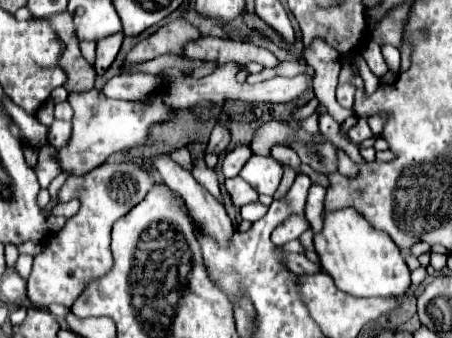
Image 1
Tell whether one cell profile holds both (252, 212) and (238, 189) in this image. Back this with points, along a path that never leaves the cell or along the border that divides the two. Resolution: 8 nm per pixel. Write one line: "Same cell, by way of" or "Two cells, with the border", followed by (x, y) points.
Two cells, with the border (239, 209), (243, 207), (243, 205), (247, 205), (247, 203), (254, 203), (258, 200)

